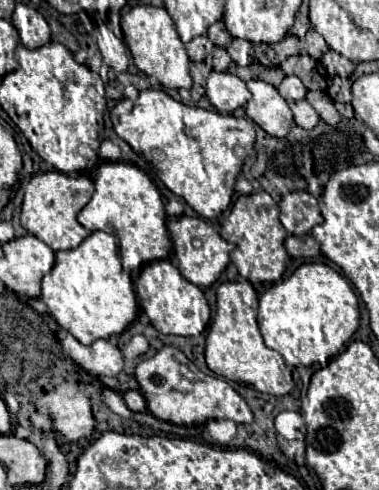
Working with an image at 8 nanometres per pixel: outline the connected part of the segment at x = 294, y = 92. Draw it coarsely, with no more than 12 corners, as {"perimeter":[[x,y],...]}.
{"perimeter":[[284,77],[278,91],[286,101],[306,97],[298,77]]}

